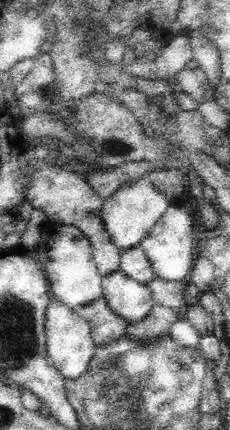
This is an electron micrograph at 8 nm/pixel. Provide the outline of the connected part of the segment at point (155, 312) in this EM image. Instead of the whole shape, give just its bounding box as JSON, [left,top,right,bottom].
[125,304,177,341]

